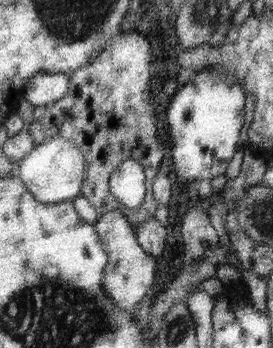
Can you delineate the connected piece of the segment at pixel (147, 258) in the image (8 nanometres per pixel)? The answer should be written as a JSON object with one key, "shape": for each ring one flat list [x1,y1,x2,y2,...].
{"shape":[[125,210,110,211,94,223,101,234,105,250,109,253,109,264,105,267,105,292,113,299,113,303,126,314,136,314,138,303,148,295,156,281,158,263,152,253,148,253,138,241,136,229,132,221,125,216]]}

